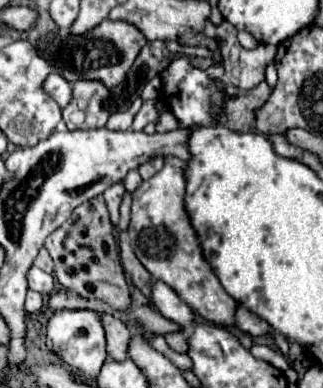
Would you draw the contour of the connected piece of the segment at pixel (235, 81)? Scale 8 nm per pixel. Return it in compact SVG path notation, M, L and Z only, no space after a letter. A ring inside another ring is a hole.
M223 20L217 26L217 36L225 40L221 48L223 68L229 82L241 90L253 90L265 78L265 64L271 62L277 54L275 46L259 44L255 50L245 50L237 42L237 30Z

